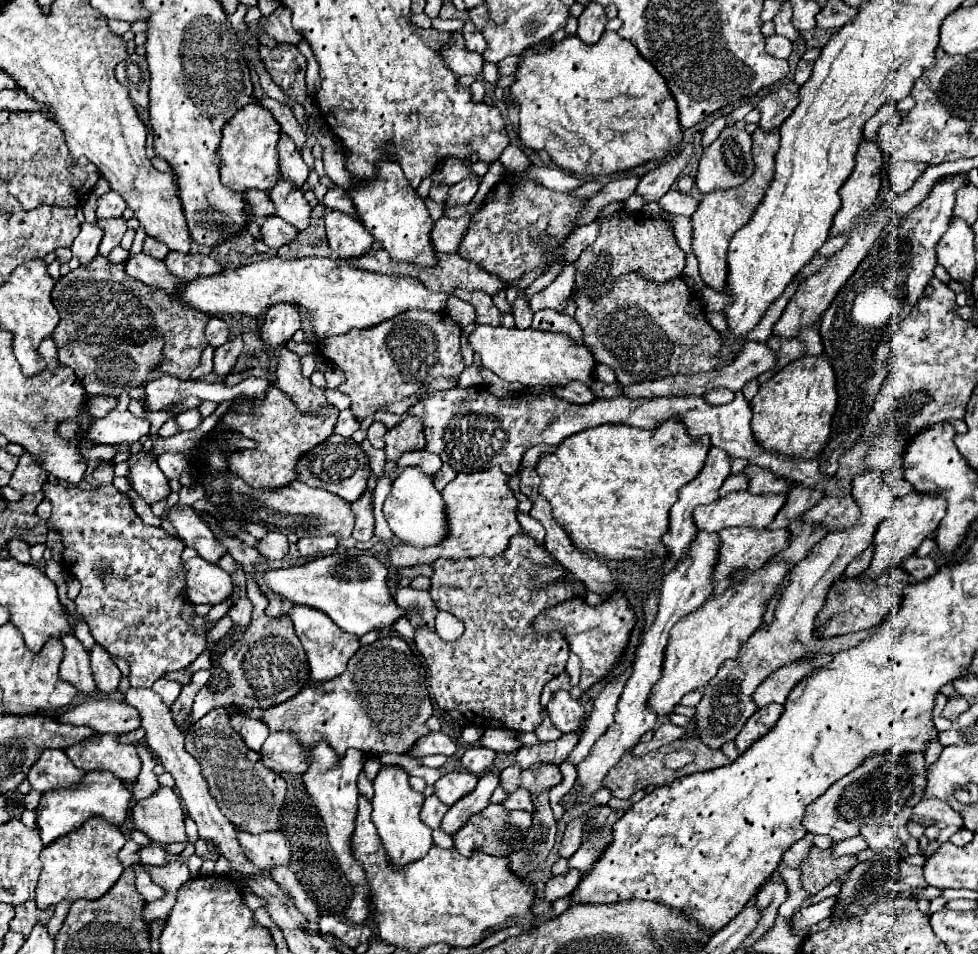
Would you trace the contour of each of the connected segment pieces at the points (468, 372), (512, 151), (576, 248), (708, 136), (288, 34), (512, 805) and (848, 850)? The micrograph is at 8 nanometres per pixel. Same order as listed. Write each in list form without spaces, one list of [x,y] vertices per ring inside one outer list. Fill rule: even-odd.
[[[472,364],[468,368],[464,368],[464,372],[460,374],[458,386],[460,388],[470,388],[470,386],[480,386],[482,384],[482,376],[480,376],[480,366]]]
[[[510,141],[507,147],[502,152],[499,161],[503,164],[507,171],[523,172],[528,170],[531,162],[519,148],[516,142]]]
[[[594,222],[572,230],[568,234],[568,240],[564,242],[564,254],[562,254],[562,258],[566,262],[576,262],[578,256],[580,256],[580,252],[586,246],[590,246],[596,240],[596,236],[598,236],[598,224],[594,224]]]
[[[718,118],[718,120],[714,120],[714,122],[704,130],[702,140],[700,140],[700,146],[702,146],[702,148],[708,148],[708,146],[718,138],[718,134],[724,130],[724,124],[726,124],[726,118]]]
[[[278,6],[274,10],[272,16],[268,18],[262,18],[264,22],[264,28],[266,28],[266,34],[270,38],[274,38],[276,42],[284,42],[284,44],[292,44],[292,46],[298,46],[304,38],[292,28],[292,12],[288,12],[288,8],[284,6]]]
[[[518,788],[516,790],[516,794],[510,794],[508,796],[508,800],[504,802],[504,808],[510,808],[510,810],[524,810],[524,812],[534,812],[534,804],[532,804],[532,800],[530,800],[532,796],[530,796],[530,792],[528,790],[522,790],[522,788]]]
[[[856,836],[852,840],[842,840],[838,844],[834,844],[834,856],[844,856],[844,854],[858,854],[862,850],[866,850],[868,844],[862,836]]]

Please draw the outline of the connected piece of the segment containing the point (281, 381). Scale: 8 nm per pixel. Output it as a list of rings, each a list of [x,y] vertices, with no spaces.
[[[286,346],[276,348],[272,356],[278,360],[276,386],[296,404],[302,414],[322,416],[324,408],[330,406],[324,392],[310,384],[310,378],[304,378],[300,372],[300,356],[292,354]]]

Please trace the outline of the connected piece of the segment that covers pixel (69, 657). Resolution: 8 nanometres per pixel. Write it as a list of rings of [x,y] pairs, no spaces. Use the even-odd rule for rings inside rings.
[[[72,634],[62,636],[62,644],[66,648],[66,656],[64,656],[64,662],[60,666],[60,680],[72,684],[78,692],[92,696],[96,692],[96,684],[92,680],[88,652],[78,642],[78,638]]]

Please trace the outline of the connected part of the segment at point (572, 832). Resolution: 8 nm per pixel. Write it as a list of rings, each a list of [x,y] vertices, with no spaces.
[[[580,816],[570,820],[566,830],[564,830],[564,836],[562,836],[562,842],[560,842],[560,856],[562,858],[570,858],[576,848],[580,848],[580,840],[582,840],[582,834],[584,834],[584,828],[582,828],[582,820]]]

